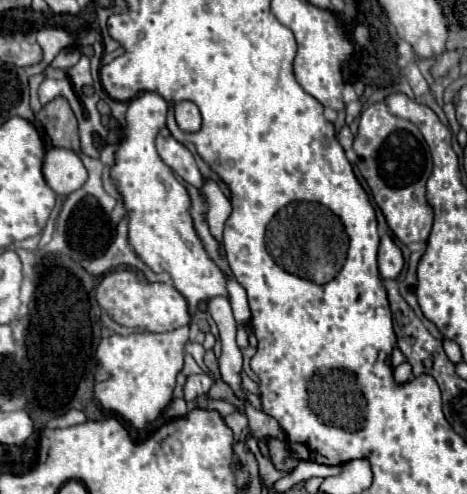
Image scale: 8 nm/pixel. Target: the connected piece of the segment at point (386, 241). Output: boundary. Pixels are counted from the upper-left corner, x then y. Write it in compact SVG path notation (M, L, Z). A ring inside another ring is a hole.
M382 235L382 239L380 239L378 267L380 267L380 275L384 279L396 279L404 267L402 251L396 247L396 243L392 241L390 235Z

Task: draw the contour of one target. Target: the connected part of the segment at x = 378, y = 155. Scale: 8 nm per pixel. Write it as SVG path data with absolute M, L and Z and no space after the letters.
M380 101L370 105L360 115L354 151L358 155L356 165L368 183L374 201L382 209L392 233L404 245L426 241L434 221L434 211L426 199L426 181L432 173L432 157L420 129L412 121L392 115L388 105Z

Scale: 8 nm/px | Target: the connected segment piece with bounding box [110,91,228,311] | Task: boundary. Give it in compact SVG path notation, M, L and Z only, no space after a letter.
M142 93L130 101L126 111L124 137L116 149L110 177L122 195L128 211L128 243L136 251L138 259L146 263L154 273L166 271L178 291L186 297L192 311L197 310L198 301L208 301L218 295L228 295L226 275L206 253L202 239L194 229L190 215L190 193L174 171L158 157L154 139L166 125L168 101L156 93Z

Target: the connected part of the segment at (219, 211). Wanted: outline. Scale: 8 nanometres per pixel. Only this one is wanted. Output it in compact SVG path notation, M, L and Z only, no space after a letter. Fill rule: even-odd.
M206 179L202 189L208 193L208 203L210 203L210 211L208 211L210 231L212 231L212 235L220 241L220 239L222 239L224 223L226 223L226 219L228 219L230 213L232 213L232 205L230 205L230 201L224 197L224 193L220 191L220 187L218 187L218 183L216 183L214 179Z

